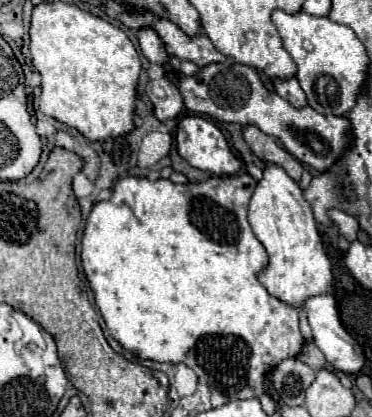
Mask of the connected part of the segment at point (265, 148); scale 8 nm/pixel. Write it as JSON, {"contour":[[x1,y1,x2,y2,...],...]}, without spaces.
{"contour":[[245,126,245,128,243,128,243,138,245,138,249,150,251,150,257,158,261,158,261,160,267,162,267,164,281,166,295,182,299,182,301,172,303,172,301,162,299,162,293,154,289,154,275,138,263,134,263,132,261,132,259,128,255,128,255,126]]}

